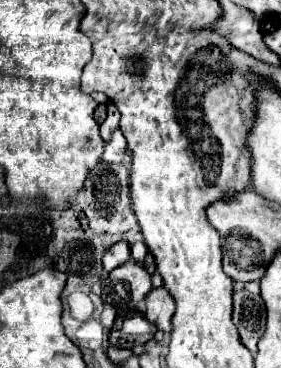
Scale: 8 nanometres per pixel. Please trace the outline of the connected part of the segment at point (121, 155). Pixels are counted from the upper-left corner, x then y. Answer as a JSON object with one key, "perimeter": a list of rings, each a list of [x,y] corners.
{"perimeter":[[[115,128],[113,134],[111,134],[111,140],[105,144],[101,156],[109,156],[107,158],[109,162],[121,162],[121,160],[125,160],[125,150],[127,150],[125,136],[121,134],[119,128]]]}

